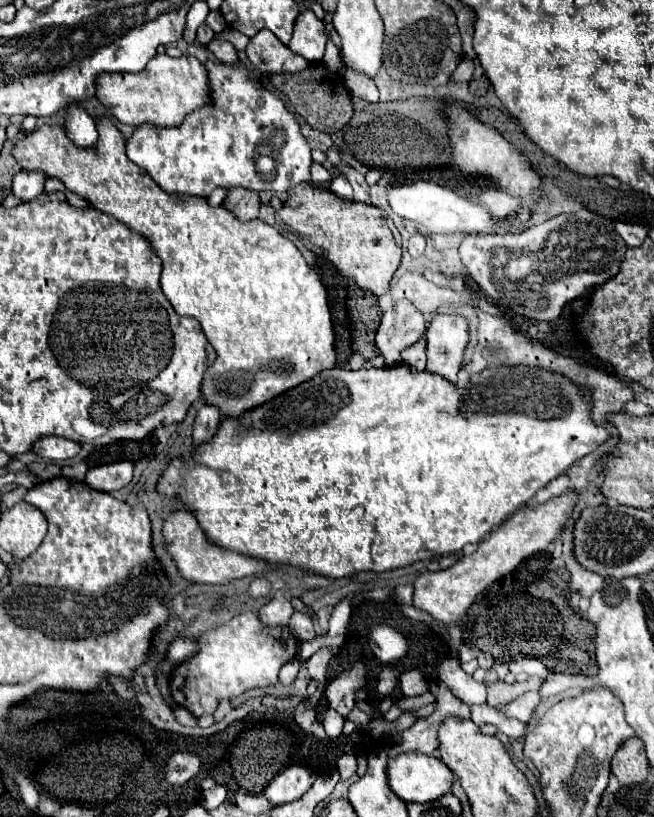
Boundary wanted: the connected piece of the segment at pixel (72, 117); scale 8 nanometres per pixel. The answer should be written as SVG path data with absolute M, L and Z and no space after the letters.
M70 102L66 108L66 120L64 128L68 130L66 136L78 146L78 148L92 148L98 142L98 130L96 120L84 110L80 102Z

